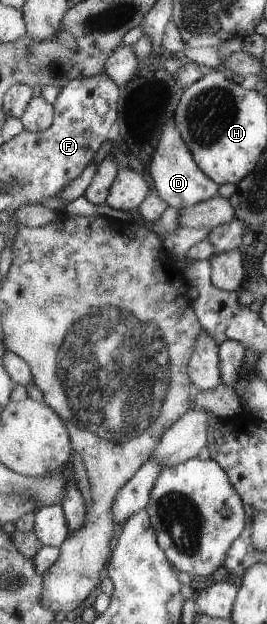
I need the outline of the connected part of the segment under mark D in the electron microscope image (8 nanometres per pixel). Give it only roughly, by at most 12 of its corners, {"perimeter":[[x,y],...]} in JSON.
{"perimeter":[[175,116],[165,124],[149,170],[175,209],[218,195]]}

